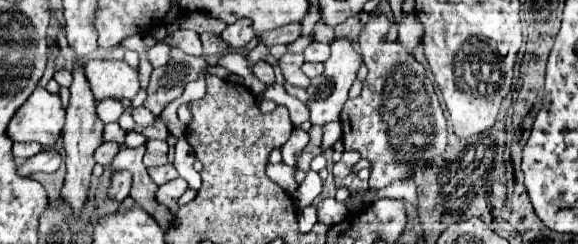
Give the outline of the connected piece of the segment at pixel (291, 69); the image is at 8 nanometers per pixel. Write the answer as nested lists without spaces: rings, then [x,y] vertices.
[[[287,51],[281,59],[279,59],[279,67],[283,71],[283,77],[291,83],[291,85],[299,85],[299,87],[307,87],[309,79],[301,73],[301,65],[303,65],[303,53],[291,53]]]

